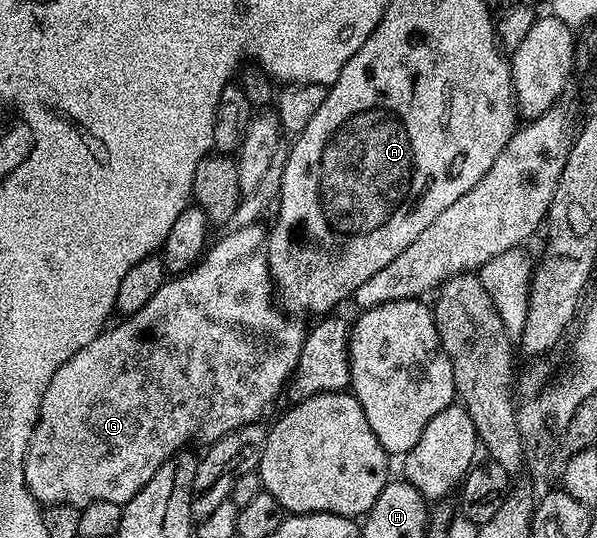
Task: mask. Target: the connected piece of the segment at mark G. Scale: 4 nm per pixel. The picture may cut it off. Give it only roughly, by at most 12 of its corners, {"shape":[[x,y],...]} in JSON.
{"shape":[[262,225],[49,380],[40,504],[118,506],[260,421],[308,331]]}

